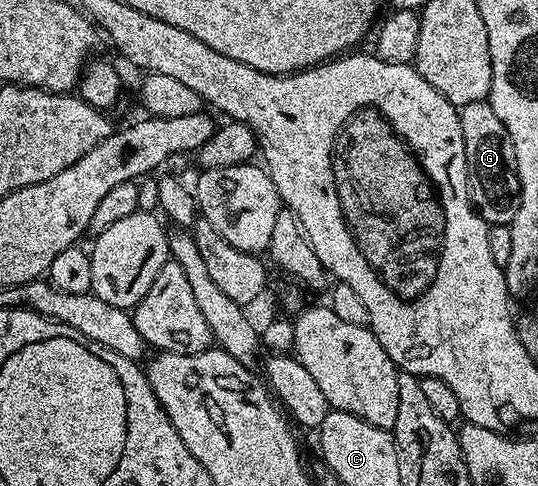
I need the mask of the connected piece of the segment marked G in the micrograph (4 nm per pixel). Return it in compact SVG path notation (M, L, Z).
M486 100L460 107L459 124L463 128L469 201L473 203L473 209L490 226L512 224L515 212L519 212L521 181L515 164L515 144L511 144L511 136L507 136L503 120L495 116L495 108L491 108L491 104Z

